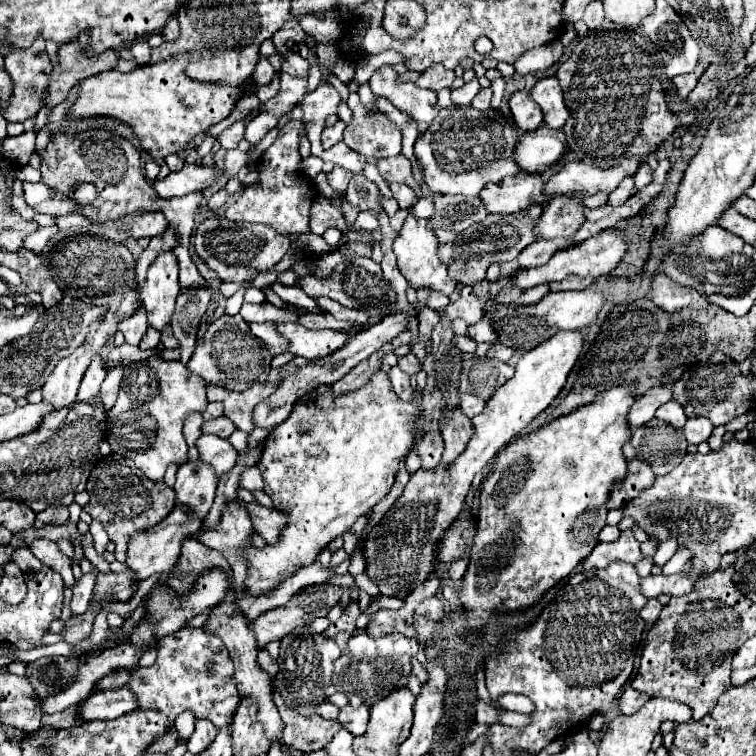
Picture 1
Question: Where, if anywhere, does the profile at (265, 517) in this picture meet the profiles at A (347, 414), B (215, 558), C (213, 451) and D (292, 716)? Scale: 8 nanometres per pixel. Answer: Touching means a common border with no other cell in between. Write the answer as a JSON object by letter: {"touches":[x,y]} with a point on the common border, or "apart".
{"A":{"touches":[282,527]},"B":"apart","C":"apart","D":"apart"}

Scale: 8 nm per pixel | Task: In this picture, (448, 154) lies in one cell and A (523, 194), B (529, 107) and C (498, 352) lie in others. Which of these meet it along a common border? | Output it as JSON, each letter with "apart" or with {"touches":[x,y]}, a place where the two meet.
{"A":{"touches":[498,182]},"B":{"touches":[516,126]},"C":"apart"}

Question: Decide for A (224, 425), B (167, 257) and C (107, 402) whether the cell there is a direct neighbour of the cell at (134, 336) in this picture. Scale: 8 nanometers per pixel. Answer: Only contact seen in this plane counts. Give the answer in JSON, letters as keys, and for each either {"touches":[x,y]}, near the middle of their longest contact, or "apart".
{"A":"apart","B":{"touches":[145,314]},"C":"apart"}

